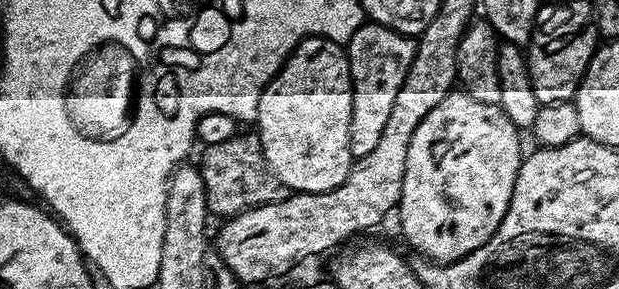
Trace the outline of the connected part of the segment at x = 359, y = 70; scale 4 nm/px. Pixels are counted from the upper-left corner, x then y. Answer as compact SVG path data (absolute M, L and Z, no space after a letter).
M364 21L345 45L351 74L349 149L352 160L365 157L365 153L370 153L377 141L381 141L397 89L401 89L401 81L405 81L405 73L415 56L415 45L416 40L412 36L370 21Z

